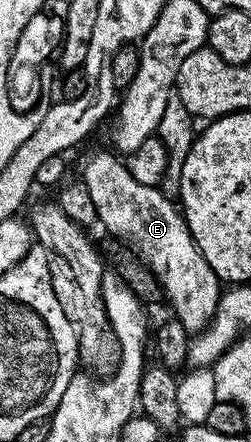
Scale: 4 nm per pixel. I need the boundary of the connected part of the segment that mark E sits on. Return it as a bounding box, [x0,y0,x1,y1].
[81,149,223,334]

